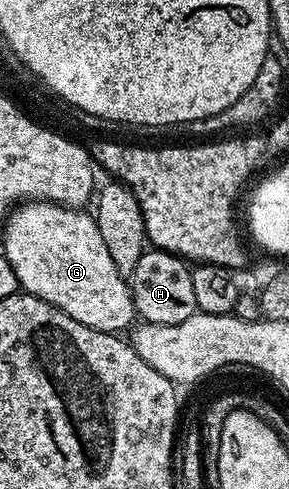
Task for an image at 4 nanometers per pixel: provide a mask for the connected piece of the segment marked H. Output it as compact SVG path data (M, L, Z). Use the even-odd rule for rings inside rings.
M147 249L136 264L136 272L129 275L130 295L134 297L134 309L142 322L167 326L188 320L198 310L192 288L191 267L181 258L166 250Z

